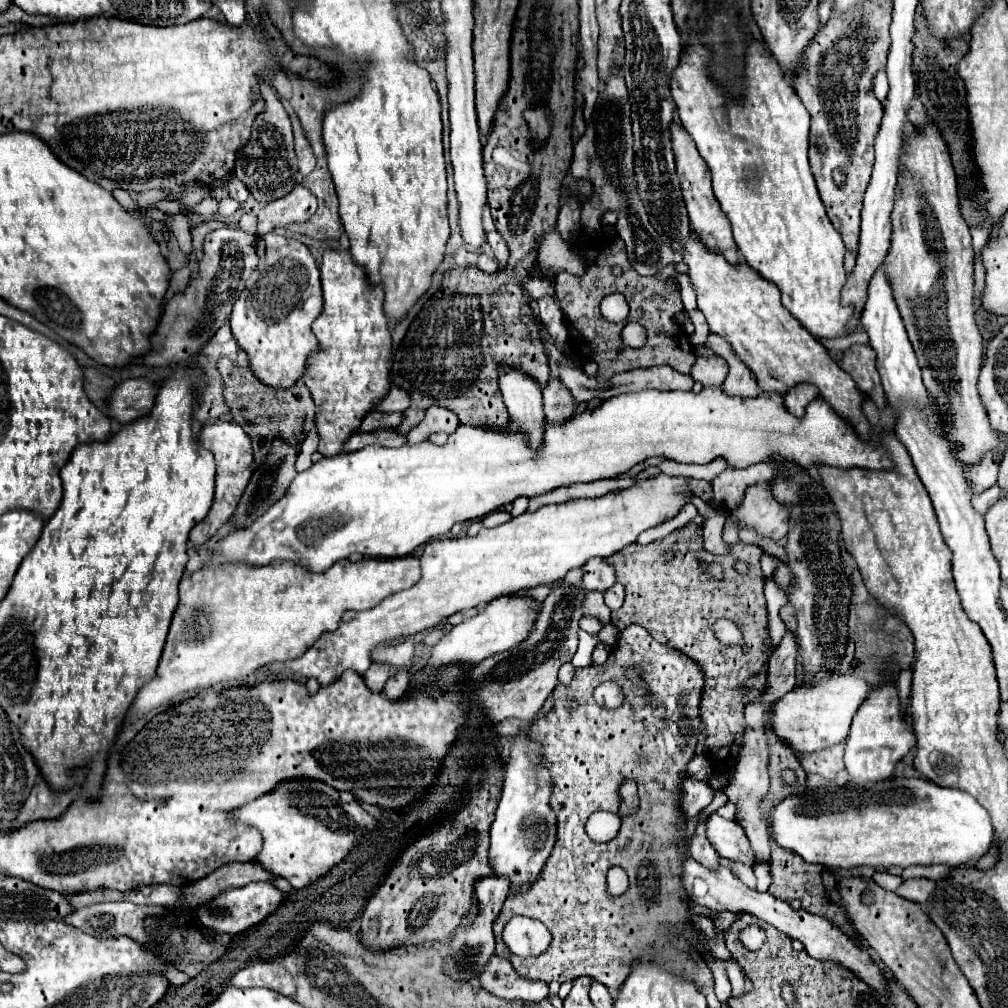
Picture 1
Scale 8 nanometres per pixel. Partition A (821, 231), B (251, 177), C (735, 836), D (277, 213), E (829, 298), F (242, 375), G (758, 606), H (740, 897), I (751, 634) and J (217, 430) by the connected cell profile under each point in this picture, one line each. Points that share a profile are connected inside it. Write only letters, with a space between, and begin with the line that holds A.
A E
B
C
D
F
G I
H
J

